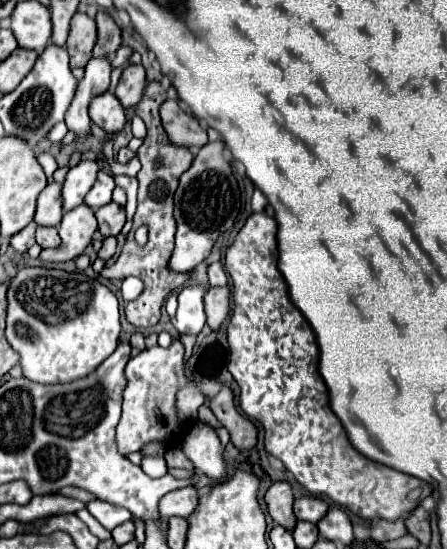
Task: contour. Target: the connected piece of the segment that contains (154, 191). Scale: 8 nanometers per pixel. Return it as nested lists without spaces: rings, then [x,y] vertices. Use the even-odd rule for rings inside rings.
[[[150,81],[144,89],[144,95],[140,99],[140,103],[136,105],[136,115],[144,119],[146,127],[148,127],[148,135],[144,139],[144,145],[138,149],[138,157],[142,163],[142,169],[138,173],[138,209],[134,213],[134,225],[126,237],[126,243],[120,251],[118,261],[112,267],[106,267],[102,271],[102,275],[136,275],[144,281],[144,291],[138,299],[126,303],[126,315],[128,321],[134,327],[152,327],[158,323],[160,319],[160,307],[164,303],[164,299],[178,287],[182,287],[188,281],[188,273],[186,275],[174,275],[174,271],[168,269],[168,259],[172,255],[174,249],[176,221],[172,217],[172,199],[176,187],[178,187],[178,179],[180,175],[192,165],[194,155],[190,153],[190,149],[186,147],[172,147],[172,143],[166,137],[166,131],[162,127],[158,109],[160,105],[166,101],[166,91],[162,87],[160,81]],[[140,225],[148,225],[150,233],[148,233],[148,243],[146,247],[138,247],[134,241],[134,231]]]

